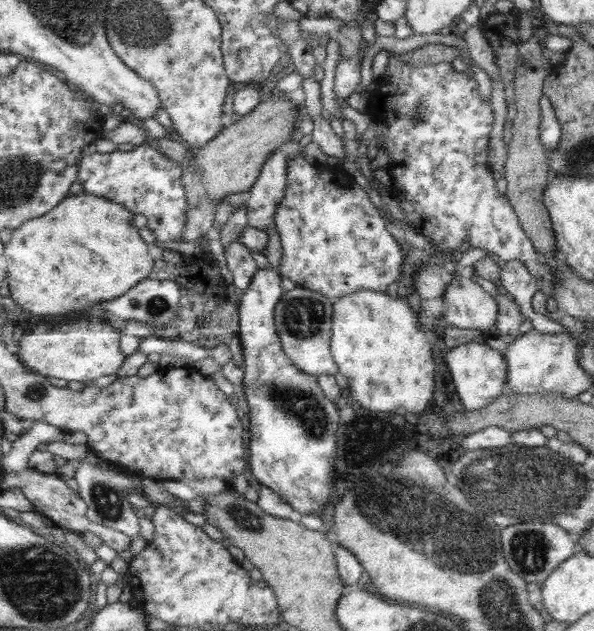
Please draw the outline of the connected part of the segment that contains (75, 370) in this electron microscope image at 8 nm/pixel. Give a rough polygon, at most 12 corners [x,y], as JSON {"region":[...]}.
{"region":[[101,319],[40,322],[16,355],[39,374],[115,375],[122,334]]}

